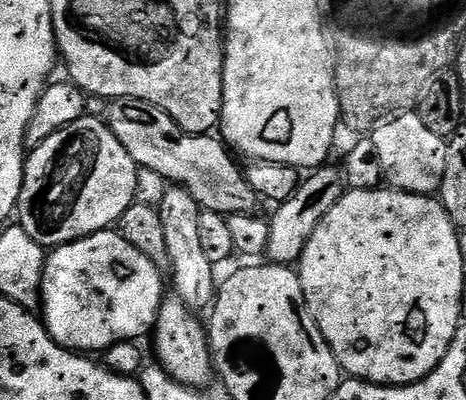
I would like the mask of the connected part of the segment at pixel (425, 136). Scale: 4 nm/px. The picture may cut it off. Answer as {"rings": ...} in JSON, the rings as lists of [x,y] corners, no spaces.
{"rings":[[[417,112],[389,118],[373,130],[372,140],[385,184],[405,193],[434,195],[441,190],[446,162],[447,138],[428,131]]]}

